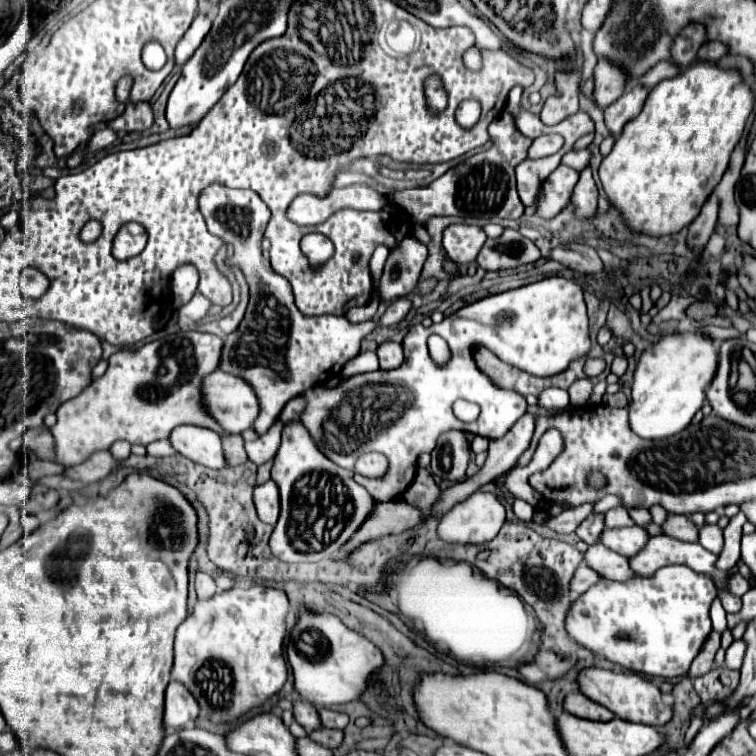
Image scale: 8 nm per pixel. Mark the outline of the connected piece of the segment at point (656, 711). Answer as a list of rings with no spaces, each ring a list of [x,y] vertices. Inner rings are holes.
[[[584,668],[578,672],[578,688],[584,696],[590,696],[594,702],[602,704],[604,708],[610,708],[618,718],[628,722],[642,722],[648,726],[662,726],[672,718],[672,706],[662,702],[662,692],[658,686],[654,686],[648,678],[640,674],[624,674],[624,672],[612,672],[602,668]]]

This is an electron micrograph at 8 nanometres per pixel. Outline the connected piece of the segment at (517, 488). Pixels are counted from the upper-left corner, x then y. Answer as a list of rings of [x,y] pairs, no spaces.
[[[530,462],[524,468],[514,468],[510,470],[504,482],[504,488],[514,496],[514,498],[522,498],[532,506],[538,506],[542,496],[528,484],[528,478],[534,472],[542,472],[550,466],[552,462]]]

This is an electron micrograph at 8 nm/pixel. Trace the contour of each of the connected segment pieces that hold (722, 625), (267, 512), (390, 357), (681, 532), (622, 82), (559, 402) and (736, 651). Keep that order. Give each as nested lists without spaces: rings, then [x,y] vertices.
[[[716,598],[714,602],[712,602],[712,610],[710,610],[710,618],[712,618],[712,626],[714,626],[714,630],[716,632],[724,632],[728,626],[726,626],[726,612],[724,612],[724,608],[722,608],[722,604],[720,604],[720,600]]]
[[[268,480],[254,488],[254,506],[262,522],[272,526],[276,524],[280,514],[280,496],[278,496],[278,486],[274,484],[274,480]]]
[[[382,342],[376,350],[378,354],[378,362],[380,362],[380,368],[382,370],[392,370],[392,368],[398,368],[404,360],[404,352],[402,352],[402,344],[398,342]]]
[[[668,514],[662,524],[662,532],[682,542],[698,542],[698,526],[690,520],[690,516]]]
[[[598,60],[594,68],[594,102],[600,110],[606,110],[616,98],[620,98],[626,90],[626,72],[614,66],[608,60]]]
[[[548,388],[540,394],[538,398],[538,404],[544,406],[544,408],[566,408],[570,406],[570,400],[568,400],[568,392],[566,390],[560,390],[560,388]]]
[[[736,640],[736,642],[732,642],[732,646],[726,650],[726,668],[730,668],[730,670],[738,670],[738,668],[742,666],[744,650],[746,650],[744,640]]]

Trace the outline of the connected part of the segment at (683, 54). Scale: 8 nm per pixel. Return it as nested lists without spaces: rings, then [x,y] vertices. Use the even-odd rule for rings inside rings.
[[[702,24],[686,26],[672,44],[672,62],[678,64],[682,70],[688,68],[696,60],[696,52],[704,42],[706,42],[706,30]]]

